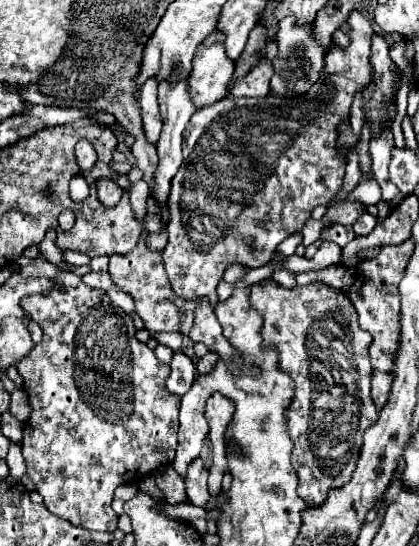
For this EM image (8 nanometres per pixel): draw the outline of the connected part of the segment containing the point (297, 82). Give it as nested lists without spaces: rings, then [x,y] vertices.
[[[284,17],[280,21],[278,39],[276,39],[278,57],[272,59],[274,71],[276,71],[272,81],[270,81],[272,93],[276,93],[276,95],[300,95],[300,93],[306,93],[314,81],[318,81],[322,67],[324,67],[324,49],[314,39],[310,39],[310,31],[312,31],[312,25],[296,27],[294,17]]]

